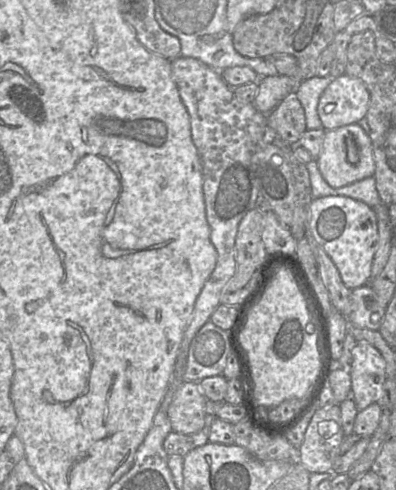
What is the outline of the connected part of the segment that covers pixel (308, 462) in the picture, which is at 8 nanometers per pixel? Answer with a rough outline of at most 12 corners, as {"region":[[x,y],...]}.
{"region":[[339,404],[317,410],[299,464],[331,473],[345,438]]}

